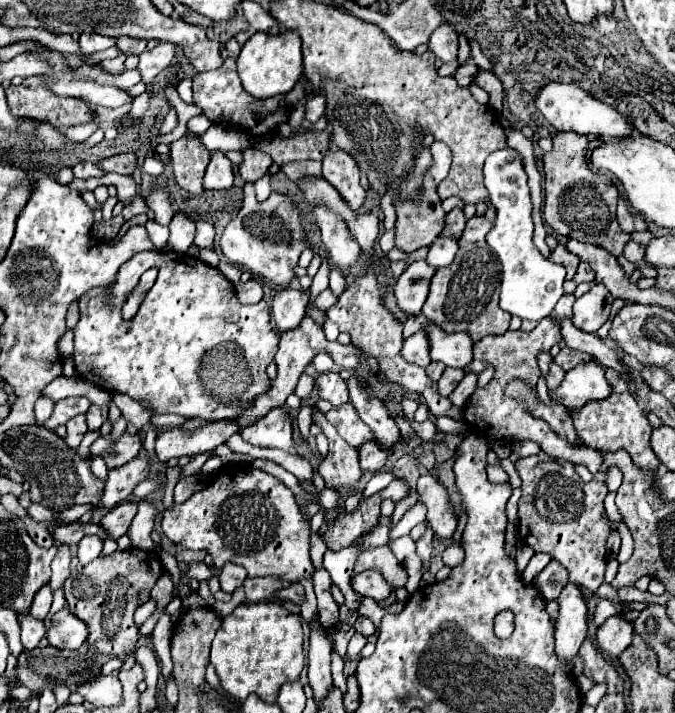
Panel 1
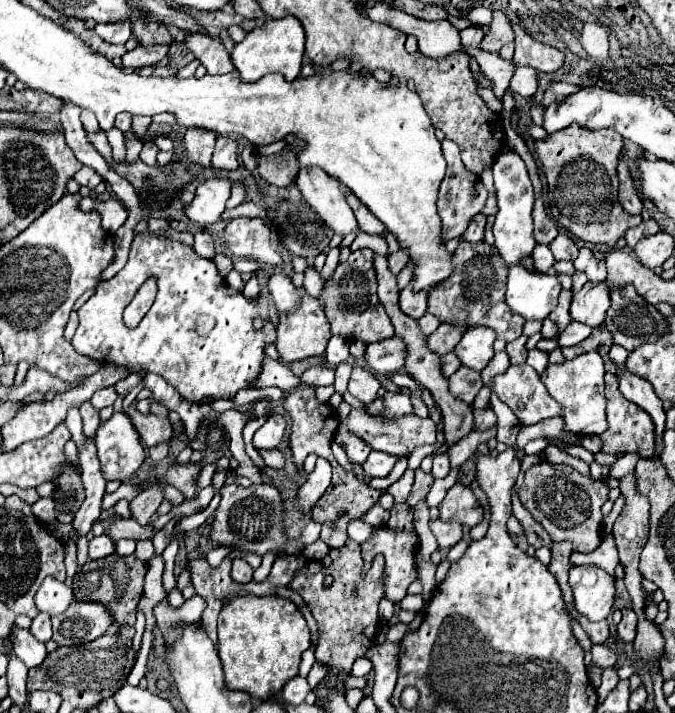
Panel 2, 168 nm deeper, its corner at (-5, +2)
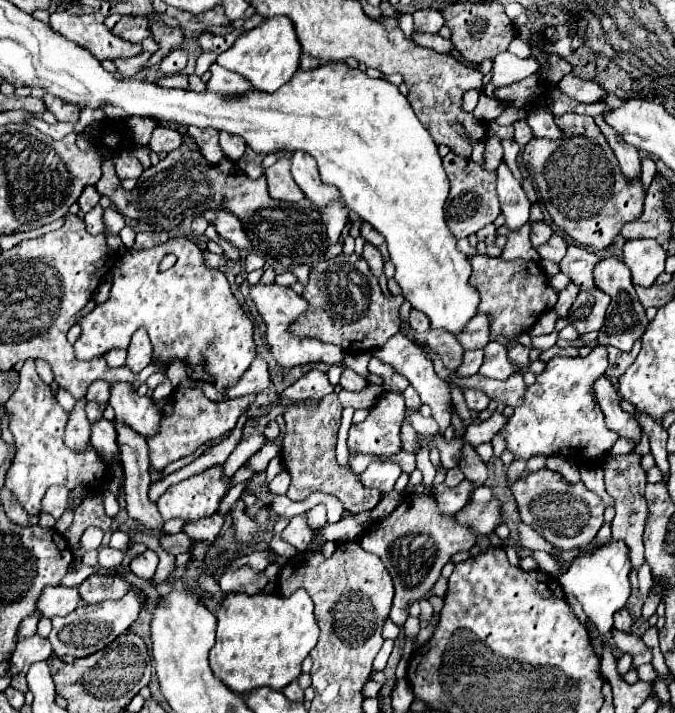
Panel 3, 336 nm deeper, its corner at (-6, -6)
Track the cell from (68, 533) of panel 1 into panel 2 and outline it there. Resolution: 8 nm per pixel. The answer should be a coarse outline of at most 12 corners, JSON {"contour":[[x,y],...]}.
{"contour":[[113,518],[109,536],[113,540],[153,540],[157,530],[137,520]]}

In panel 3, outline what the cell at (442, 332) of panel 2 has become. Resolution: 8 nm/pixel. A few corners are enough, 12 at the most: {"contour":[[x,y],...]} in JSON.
{"contour":[[476,314],[456,340],[464,350],[484,348],[488,318]]}

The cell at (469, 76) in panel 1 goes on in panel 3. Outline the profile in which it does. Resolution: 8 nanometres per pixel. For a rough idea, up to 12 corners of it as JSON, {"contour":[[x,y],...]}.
{"contour":[[542,220],[532,222],[530,242],[534,248],[546,244],[554,230]]}

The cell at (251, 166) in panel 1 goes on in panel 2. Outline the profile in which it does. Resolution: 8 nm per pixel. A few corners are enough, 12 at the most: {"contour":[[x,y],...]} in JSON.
{"contour":[[297,154],[261,156],[257,172],[273,186],[289,186],[299,172]]}

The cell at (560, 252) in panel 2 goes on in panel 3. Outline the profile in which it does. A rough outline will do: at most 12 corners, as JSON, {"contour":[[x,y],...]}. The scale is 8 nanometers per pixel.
{"contour":[[554,234],[536,248],[542,260],[556,264],[564,258],[568,242]]}

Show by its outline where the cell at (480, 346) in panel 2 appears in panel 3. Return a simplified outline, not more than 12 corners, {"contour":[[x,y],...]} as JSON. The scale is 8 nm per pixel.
{"contour":[[498,342],[484,346],[480,374],[506,380],[518,372],[508,350]]}

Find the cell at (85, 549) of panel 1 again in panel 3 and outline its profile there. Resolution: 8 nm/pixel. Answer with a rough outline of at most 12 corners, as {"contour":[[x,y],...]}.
{"contour":[[110,546],[98,552],[98,564],[114,570],[122,562],[122,552]]}

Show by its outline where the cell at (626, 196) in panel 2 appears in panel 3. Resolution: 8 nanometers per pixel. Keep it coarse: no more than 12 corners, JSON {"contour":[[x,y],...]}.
{"contour":[[596,116],[628,180],[640,178],[640,154]]}

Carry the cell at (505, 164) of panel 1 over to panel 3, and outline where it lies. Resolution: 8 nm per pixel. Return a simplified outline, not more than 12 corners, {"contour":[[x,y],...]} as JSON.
{"contour":[[506,164],[496,190],[504,226],[520,230],[530,220],[530,200]]}

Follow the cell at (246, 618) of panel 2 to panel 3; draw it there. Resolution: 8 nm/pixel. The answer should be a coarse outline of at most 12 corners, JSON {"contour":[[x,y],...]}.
{"contour":[[306,590],[226,594],[214,676],[286,688],[318,642]]}

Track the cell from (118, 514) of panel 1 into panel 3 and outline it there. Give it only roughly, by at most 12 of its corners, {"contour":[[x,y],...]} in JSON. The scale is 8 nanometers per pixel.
{"contour":[[222,466],[172,484],[156,504],[162,520],[214,514],[228,480]]}

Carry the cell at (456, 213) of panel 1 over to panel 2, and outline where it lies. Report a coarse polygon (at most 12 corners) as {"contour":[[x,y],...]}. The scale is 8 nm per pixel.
{"contour":[[475,216],[461,240],[483,242],[485,216]]}

